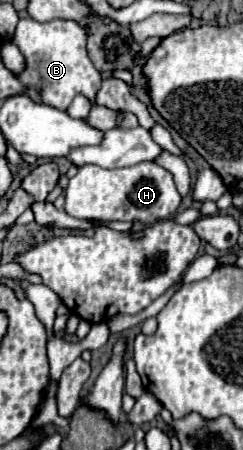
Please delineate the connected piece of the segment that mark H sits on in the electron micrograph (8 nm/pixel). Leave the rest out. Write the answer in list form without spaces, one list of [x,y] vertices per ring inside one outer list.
[[[152,161],[136,163],[122,169],[102,169],[96,165],[84,165],[68,181],[64,191],[64,211],[76,219],[100,219],[100,221],[140,221],[152,225],[162,219],[170,219],[178,205],[180,193],[172,175]]]

